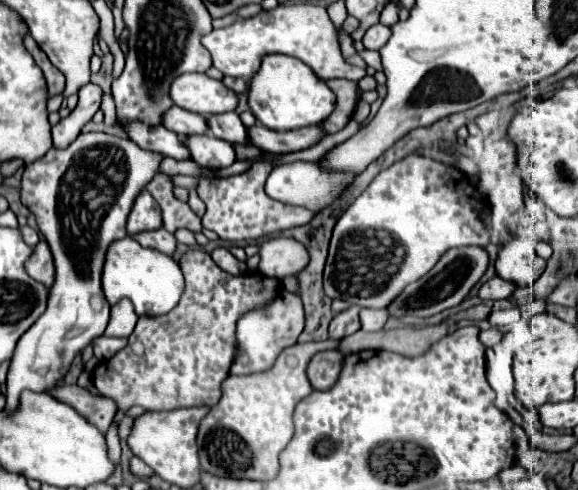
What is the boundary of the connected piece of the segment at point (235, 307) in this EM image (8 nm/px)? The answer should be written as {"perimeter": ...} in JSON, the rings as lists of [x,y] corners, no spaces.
{"perimeter":[[[202,250],[186,252],[180,260],[182,274],[186,278],[186,292],[180,304],[166,316],[144,316],[138,318],[138,324],[134,332],[128,338],[128,346],[120,350],[110,360],[104,360],[96,366],[92,374],[92,382],[96,390],[102,396],[116,398],[118,414],[108,428],[106,442],[110,446],[110,456],[114,460],[120,460],[120,438],[116,438],[118,422],[126,416],[126,412],[132,406],[142,406],[146,410],[176,410],[176,408],[190,408],[190,406],[214,406],[222,396],[222,382],[228,378],[230,364],[236,356],[236,320],[252,310],[254,306],[264,306],[272,298],[280,294],[280,282],[276,278],[268,278],[260,272],[244,274],[244,276],[232,276],[224,270],[220,270],[210,254]]]}

